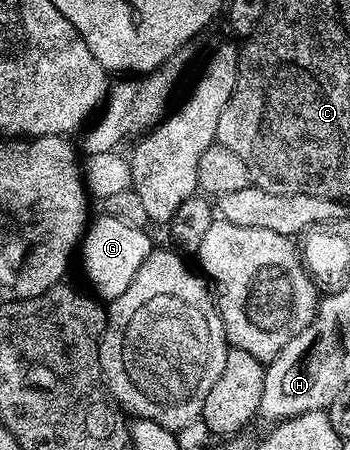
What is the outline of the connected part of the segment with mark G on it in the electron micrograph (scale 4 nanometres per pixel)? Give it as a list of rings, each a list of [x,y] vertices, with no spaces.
[[[97,213],[87,223],[82,235],[82,245],[78,250],[78,262],[84,265],[84,274],[88,282],[93,286],[95,297],[100,300],[111,300],[122,296],[126,288],[130,288],[130,280],[142,268],[142,264],[154,249],[152,238],[147,234],[148,230],[128,223],[118,216],[106,213]]]

